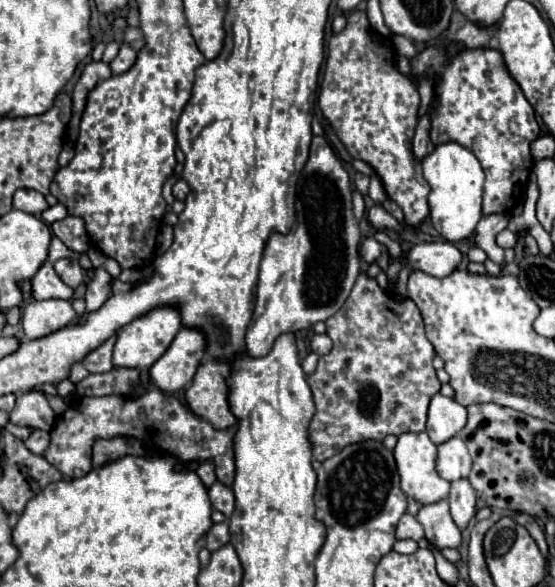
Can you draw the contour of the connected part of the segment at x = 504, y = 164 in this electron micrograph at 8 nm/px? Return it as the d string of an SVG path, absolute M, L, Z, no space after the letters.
M427 47L415 59L411 59L411 67L415 75L429 73L439 75L435 81L435 107L431 115L431 141L435 145L457 141L465 149L469 149L481 163L485 171L485 187L483 187L483 213L507 213L525 193L527 177L533 169L533 157L529 151L529 143L539 137L539 125L535 121L535 111L521 93L519 85L509 75L503 57L495 49L469 49L461 51L453 59L447 59L441 47Z

